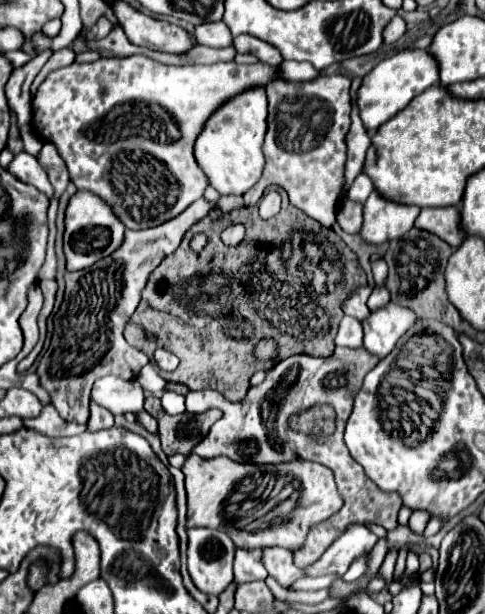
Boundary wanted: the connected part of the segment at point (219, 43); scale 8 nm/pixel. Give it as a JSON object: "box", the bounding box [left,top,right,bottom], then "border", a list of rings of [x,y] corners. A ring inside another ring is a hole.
{"box":[195,22,233,48],"border":[[[211,22],[211,24],[201,24],[195,28],[195,40],[197,44],[211,46],[211,48],[223,48],[233,42],[229,28],[225,22]]]}

